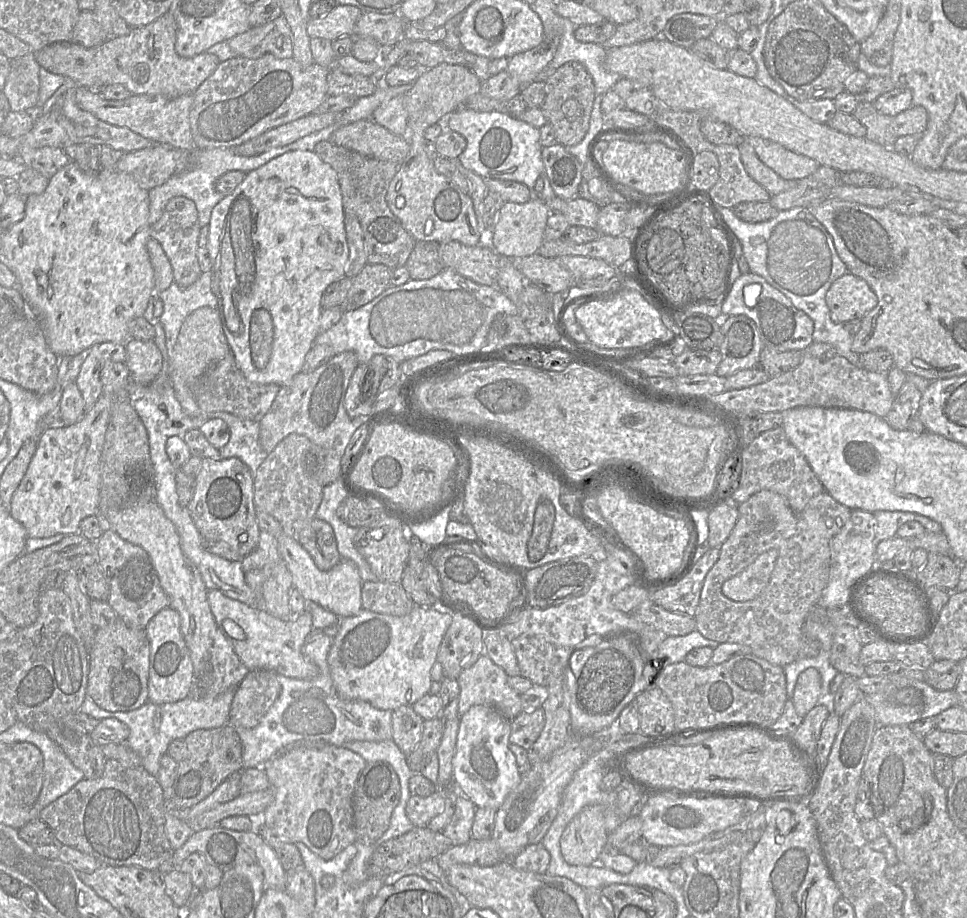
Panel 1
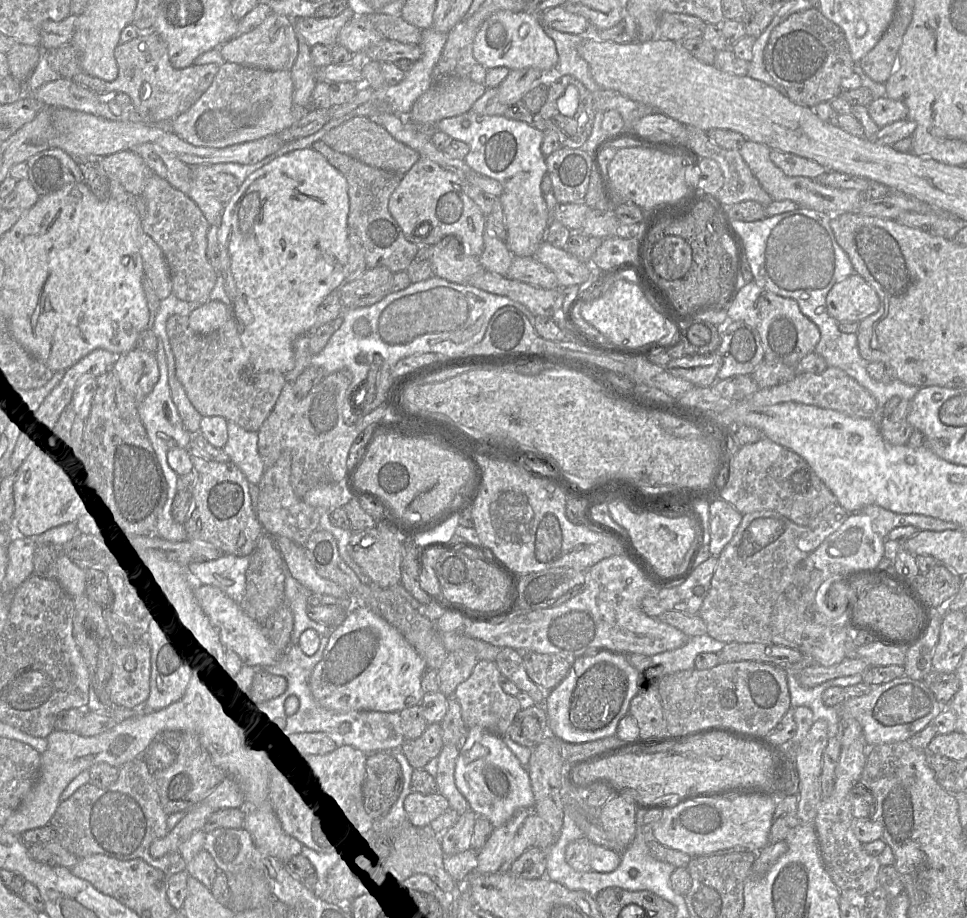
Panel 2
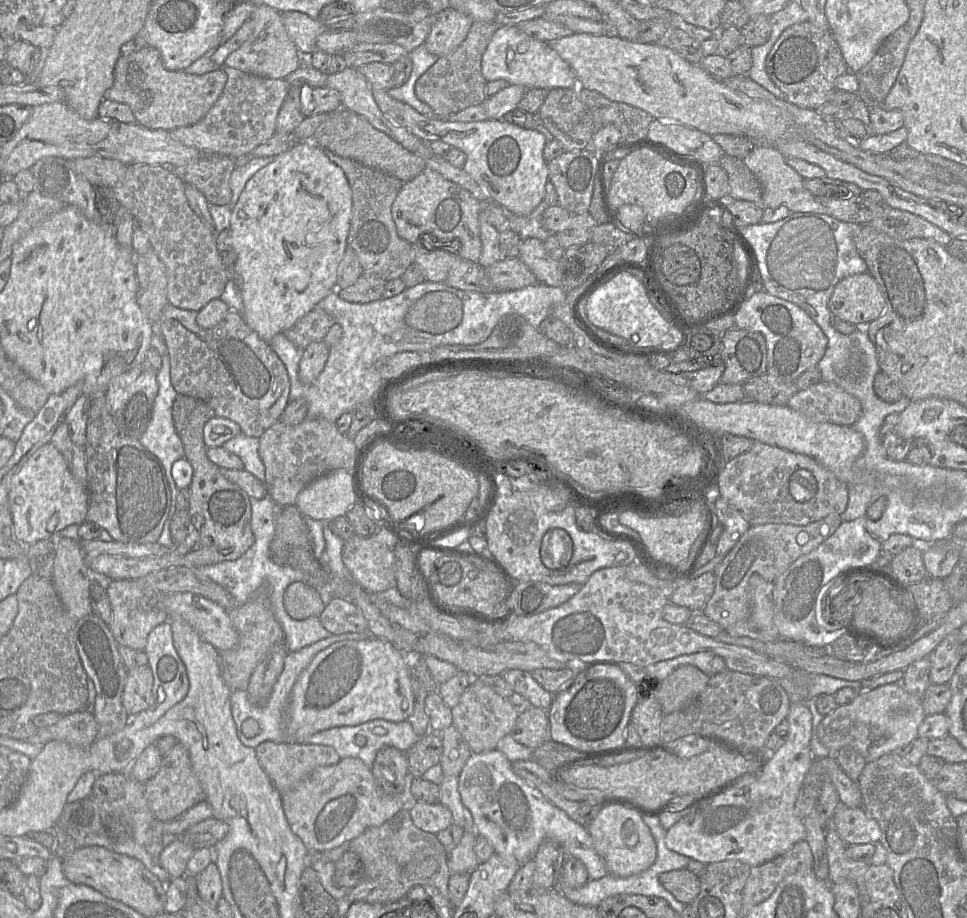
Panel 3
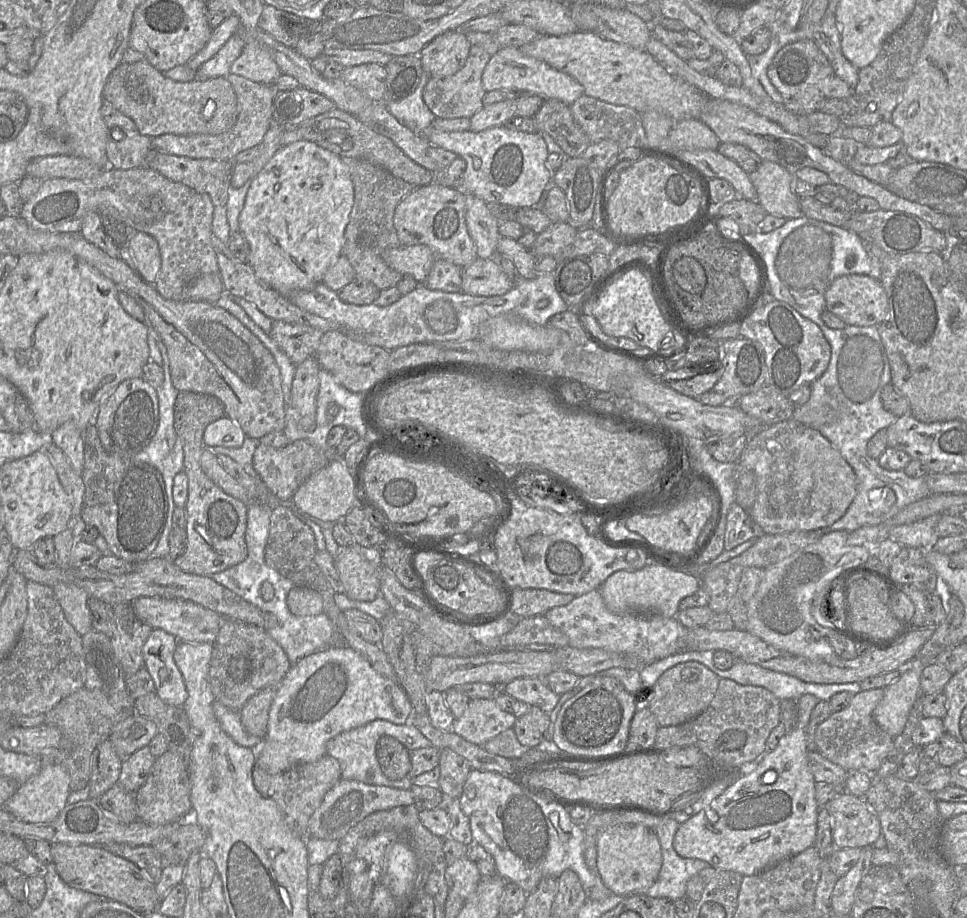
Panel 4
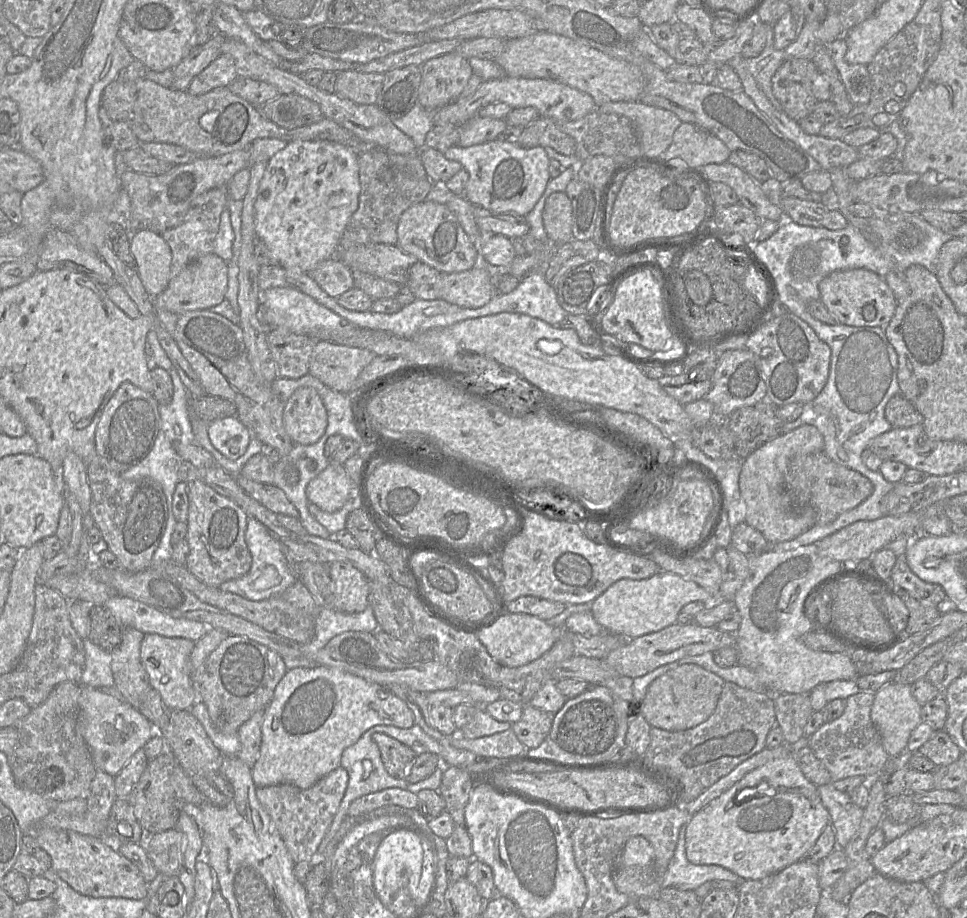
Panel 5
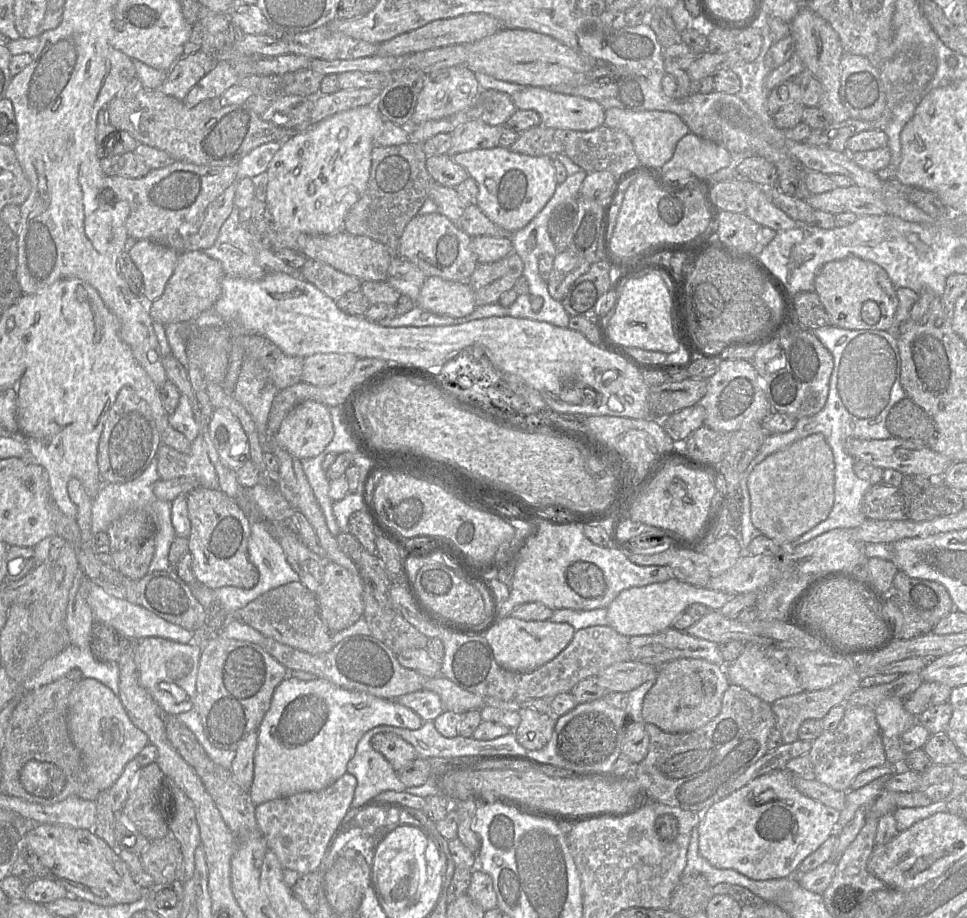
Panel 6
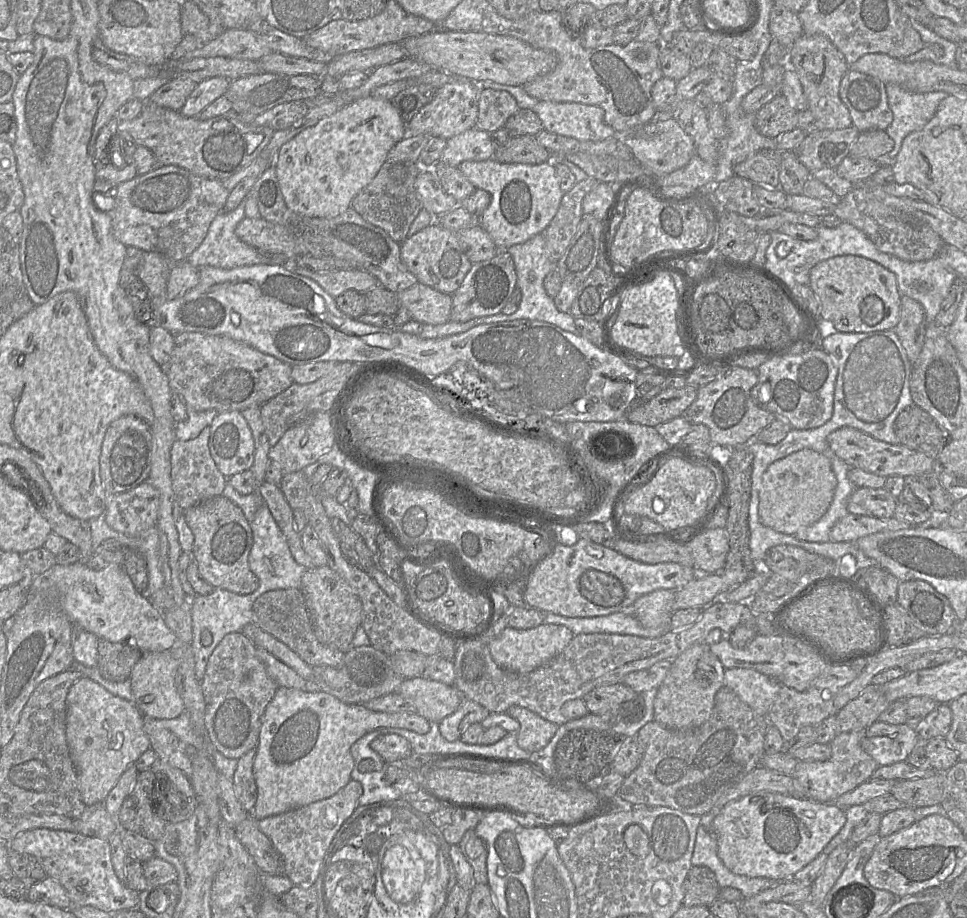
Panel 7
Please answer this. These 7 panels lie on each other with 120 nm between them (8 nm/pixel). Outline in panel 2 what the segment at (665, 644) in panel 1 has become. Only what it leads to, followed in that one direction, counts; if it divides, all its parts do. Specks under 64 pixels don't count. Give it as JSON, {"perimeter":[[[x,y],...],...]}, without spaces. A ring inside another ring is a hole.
{"perimeter":[[[708,634],[689,638],[681,648],[653,655],[653,667],[649,669],[655,669],[657,682],[665,675],[694,669],[695,659],[700,653],[719,654],[725,646],[725,643],[713,639]]]}

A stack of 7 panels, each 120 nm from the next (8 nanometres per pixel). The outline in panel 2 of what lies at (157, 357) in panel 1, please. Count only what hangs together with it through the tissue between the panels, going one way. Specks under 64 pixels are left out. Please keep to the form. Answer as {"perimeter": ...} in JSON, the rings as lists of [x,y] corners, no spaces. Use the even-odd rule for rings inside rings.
{"perimeter":[[[138,347],[118,356],[112,371],[123,389],[137,403],[149,395],[159,380],[159,367],[155,353]]]}

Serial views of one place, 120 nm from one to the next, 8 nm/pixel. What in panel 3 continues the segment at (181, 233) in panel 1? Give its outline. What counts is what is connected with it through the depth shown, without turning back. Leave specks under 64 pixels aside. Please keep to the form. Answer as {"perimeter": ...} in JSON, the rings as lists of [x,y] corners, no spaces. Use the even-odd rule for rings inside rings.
{"perimeter":[[[139,164],[129,166],[125,178],[112,187],[114,196],[135,218],[146,233],[167,274],[168,303],[187,310],[201,310],[211,300],[219,298],[225,289],[229,271],[224,266],[216,248],[216,233],[195,214],[185,194],[185,182],[177,177],[169,166]]]}

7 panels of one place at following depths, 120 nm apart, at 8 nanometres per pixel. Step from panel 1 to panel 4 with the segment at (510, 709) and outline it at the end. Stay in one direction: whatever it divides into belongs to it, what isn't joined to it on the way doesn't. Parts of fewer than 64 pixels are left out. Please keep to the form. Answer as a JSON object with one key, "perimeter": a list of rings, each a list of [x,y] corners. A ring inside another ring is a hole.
{"perimeter":[[[470,699],[451,731],[468,742],[483,746],[501,732],[513,728],[516,717],[503,711],[494,699]]]}

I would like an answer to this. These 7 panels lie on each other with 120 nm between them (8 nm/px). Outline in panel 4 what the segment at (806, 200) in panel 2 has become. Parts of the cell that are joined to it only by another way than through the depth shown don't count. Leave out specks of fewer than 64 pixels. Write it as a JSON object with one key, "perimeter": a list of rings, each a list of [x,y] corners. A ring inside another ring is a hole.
{"perimeter":[[[762,161],[750,180],[757,192],[757,202],[767,214],[784,219],[803,216],[800,199],[793,191],[794,175],[771,161]]]}

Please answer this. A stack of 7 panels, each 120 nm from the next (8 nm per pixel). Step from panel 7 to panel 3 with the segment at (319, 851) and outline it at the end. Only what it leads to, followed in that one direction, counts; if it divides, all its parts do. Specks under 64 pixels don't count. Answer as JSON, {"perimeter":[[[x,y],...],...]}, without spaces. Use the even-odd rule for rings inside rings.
{"perimeter":[[[272,741],[262,742],[256,748],[256,756],[260,766],[281,795],[298,786],[316,768],[334,765],[340,760],[338,753],[331,746]]]}

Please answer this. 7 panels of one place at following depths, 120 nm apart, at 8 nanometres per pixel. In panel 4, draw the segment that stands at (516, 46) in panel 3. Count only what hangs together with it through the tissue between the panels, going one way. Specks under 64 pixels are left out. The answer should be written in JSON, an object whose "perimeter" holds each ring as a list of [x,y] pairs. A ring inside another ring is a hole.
{"perimeter":[[[500,47],[490,57],[482,75],[482,86],[486,92],[506,90],[517,96],[536,95],[544,100],[557,99],[570,106],[585,94],[584,87],[573,77],[552,68],[544,61],[523,54],[516,47]]]}

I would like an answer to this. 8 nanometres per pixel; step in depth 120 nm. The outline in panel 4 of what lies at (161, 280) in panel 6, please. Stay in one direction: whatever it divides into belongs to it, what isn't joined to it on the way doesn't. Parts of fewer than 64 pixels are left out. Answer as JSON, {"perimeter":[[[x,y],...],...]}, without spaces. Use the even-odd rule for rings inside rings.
{"perimeter":[[[134,232],[129,245],[136,272],[148,284],[154,285],[161,268],[161,254],[157,240],[144,232]]]}

